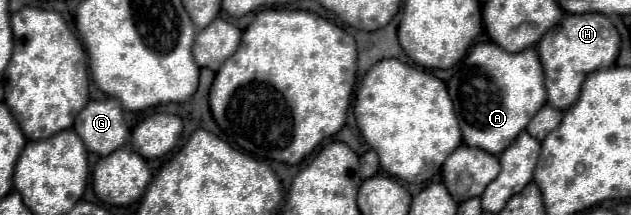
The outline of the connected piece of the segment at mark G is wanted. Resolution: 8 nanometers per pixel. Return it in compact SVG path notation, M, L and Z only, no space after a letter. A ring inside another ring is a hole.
M115 98L89 102L75 118L73 130L83 138L89 152L107 156L129 142L129 128L121 102Z

